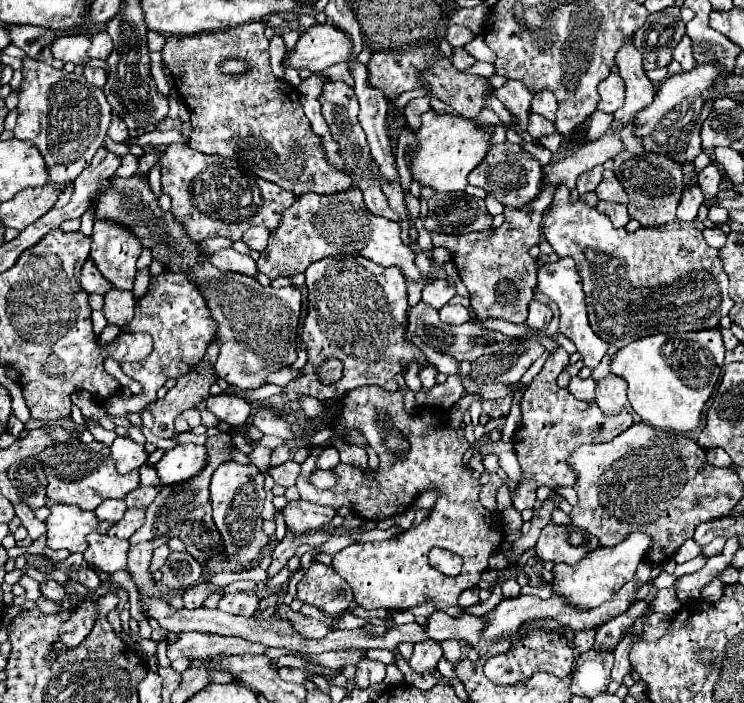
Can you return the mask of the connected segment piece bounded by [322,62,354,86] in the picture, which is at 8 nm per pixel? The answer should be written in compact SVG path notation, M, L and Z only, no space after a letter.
M342 62L342 64L336 64L336 66L330 66L328 70L324 70L322 72L322 76L324 76L324 80L328 80L328 82L346 82L348 86L352 86L354 84L354 80L352 80L352 76L350 76L350 70L348 70L348 64L346 62Z

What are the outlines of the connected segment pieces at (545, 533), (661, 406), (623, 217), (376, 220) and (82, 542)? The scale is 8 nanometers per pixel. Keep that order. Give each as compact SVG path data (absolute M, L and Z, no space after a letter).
M558 524L544 526L536 542L538 558L552 560L552 562L564 562L564 564L578 564L580 560L584 560L588 552L594 552L596 548L600 548L600 542L596 540L596 536L588 532L582 532L586 538L582 546L572 546L568 542L572 532L574 532L574 526L558 526Z
M720 330L682 332L676 336L654 334L612 354L610 372L626 380L630 406L644 422L662 430L686 432L700 424L700 412L722 372L722 360L724 342Z
M598 202L596 210L598 210L600 214L606 214L606 216L612 220L612 224L616 224L616 228L624 228L624 226L628 224L628 220L630 220L628 210L626 210L626 206L624 206L624 204L614 204L614 202Z
M356 188L340 194L306 194L284 210L280 228L270 232L268 246L260 252L258 268L270 278L296 276L312 262L336 254L362 254L382 266L398 266L408 278L420 280L422 274L414 266L414 250L400 238L400 226L392 220L374 216L362 202L362 192Z
M52 506L50 516L46 520L46 546L52 550L64 548L68 552L84 552L88 542L86 536L90 532L106 532L110 528L110 522L100 522L92 512L84 512L76 506Z

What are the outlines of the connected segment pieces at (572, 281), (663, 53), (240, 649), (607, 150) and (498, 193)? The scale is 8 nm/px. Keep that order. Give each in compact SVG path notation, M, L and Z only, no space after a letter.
M560 258L558 262L546 264L542 270L538 270L538 290L544 292L550 300L554 300L558 304L558 310L560 310L560 332L564 336L568 336L576 344L584 366L586 368L596 368L600 364L600 360L604 358L604 354L608 350L608 344L604 344L604 340L600 340L592 332L592 328L588 324L582 282L580 282L580 276L576 272L574 260L572 258Z
M678 6L650 14L648 22L634 34L634 44L644 56L646 72L666 68L672 62L672 50L686 34L684 28Z
M182 632L174 642L168 642L168 658L200 658L206 660L208 656L244 656L244 654L264 654L266 646L254 644L242 638L228 638L216 634L202 634L202 632Z
M610 130L596 142L586 144L576 148L576 152L572 152L566 158L558 158L554 162L550 162L548 166L544 166L544 180L552 182L552 184L560 184L564 182L570 190L576 186L576 178L594 168L596 164L604 164L608 158L614 158L616 154L622 152L622 142L618 140L616 134L612 134Z
M504 142L504 144L492 146L488 150L488 156L482 160L482 164L468 174L468 182L472 186L484 188L488 194L492 194L504 206L522 208L524 204L532 202L540 194L540 186L542 186L540 184L540 168L542 168L540 162L536 158L532 158L532 154L522 150L522 146Z

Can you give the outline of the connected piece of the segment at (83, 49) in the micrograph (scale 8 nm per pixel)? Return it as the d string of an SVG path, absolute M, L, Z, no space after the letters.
M66 34L60 36L52 42L52 56L56 60L62 62L74 62L80 66L98 66L98 68L106 68L106 62L102 60L92 60L88 56L88 44L90 38L86 34Z

